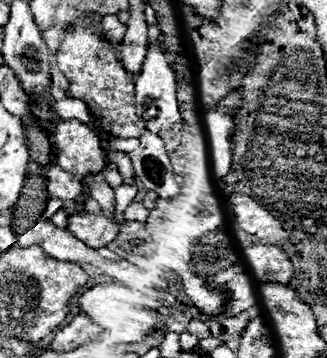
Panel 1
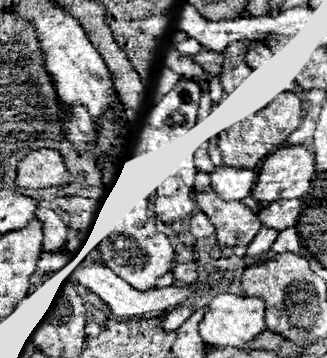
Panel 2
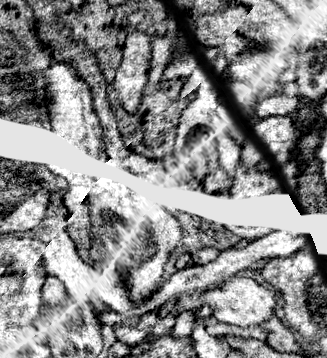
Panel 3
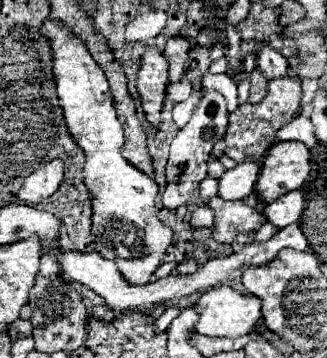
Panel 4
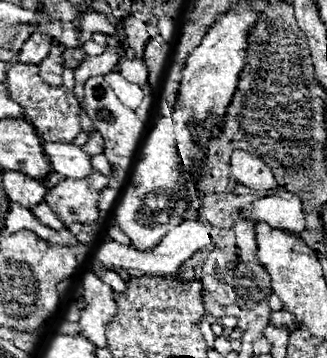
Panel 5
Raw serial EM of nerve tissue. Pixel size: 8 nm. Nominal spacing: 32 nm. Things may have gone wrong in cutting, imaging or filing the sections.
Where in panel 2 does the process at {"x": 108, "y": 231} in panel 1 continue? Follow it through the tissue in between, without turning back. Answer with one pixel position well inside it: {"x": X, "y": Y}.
{"x": 236, "y": 225}

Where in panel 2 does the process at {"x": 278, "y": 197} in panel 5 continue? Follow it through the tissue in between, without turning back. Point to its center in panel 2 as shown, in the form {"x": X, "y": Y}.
{"x": 9, "y": 210}

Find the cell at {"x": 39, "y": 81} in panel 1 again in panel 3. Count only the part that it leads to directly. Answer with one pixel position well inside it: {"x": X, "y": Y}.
{"x": 323, "y": 57}

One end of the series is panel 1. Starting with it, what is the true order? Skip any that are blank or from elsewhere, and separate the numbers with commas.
1, 3, 4, 5, 2

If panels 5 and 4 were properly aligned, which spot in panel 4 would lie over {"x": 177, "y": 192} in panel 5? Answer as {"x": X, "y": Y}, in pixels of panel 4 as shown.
{"x": 108, "y": 227}

